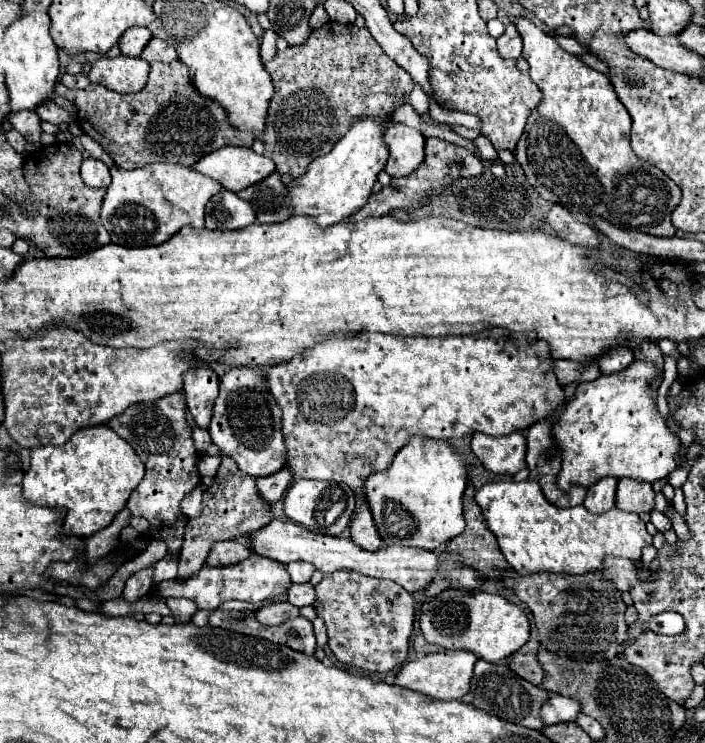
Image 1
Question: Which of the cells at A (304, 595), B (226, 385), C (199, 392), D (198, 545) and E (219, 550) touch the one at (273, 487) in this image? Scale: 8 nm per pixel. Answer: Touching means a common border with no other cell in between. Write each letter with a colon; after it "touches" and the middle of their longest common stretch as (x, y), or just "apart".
A: apart
B: touches (271, 473)
C: apart
D: touches (260, 496)
E: apart

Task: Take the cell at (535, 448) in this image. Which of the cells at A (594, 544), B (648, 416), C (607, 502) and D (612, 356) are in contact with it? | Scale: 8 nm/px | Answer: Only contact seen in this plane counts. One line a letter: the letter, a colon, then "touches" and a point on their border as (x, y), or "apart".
A: touches (548, 499)
B: touches (561, 458)
C: touches (585, 496)
D: apart

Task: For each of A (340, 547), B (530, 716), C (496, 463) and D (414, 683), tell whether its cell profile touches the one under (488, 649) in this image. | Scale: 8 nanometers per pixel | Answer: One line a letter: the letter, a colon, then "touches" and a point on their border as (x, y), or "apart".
A: touches (464, 588)
B: touches (487, 660)
C: apart
D: touches (462, 649)

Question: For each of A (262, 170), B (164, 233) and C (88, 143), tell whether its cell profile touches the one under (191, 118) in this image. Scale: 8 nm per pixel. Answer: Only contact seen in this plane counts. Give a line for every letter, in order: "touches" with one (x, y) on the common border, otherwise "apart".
A: touches (219, 149)
B: touches (151, 163)
C: touches (101, 146)

